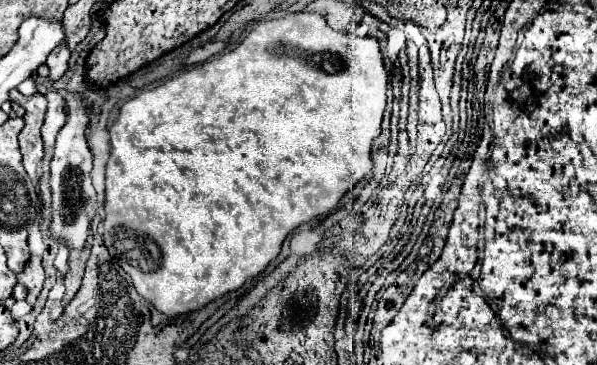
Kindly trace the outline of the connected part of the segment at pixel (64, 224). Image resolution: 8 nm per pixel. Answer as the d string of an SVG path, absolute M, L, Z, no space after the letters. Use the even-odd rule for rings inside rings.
M61 92L67 108L69 108L69 120L67 124L59 130L57 134L57 142L55 142L55 150L53 150L53 160L51 160L51 226L49 232L51 236L59 242L65 244L69 250L83 250L85 240L89 236L89 228L91 228L91 218L87 214L87 204L89 200L95 196L95 188L91 186L91 168L93 168L93 156L89 152L89 146L85 142L85 128L89 124L83 100L69 94L69 92Z

